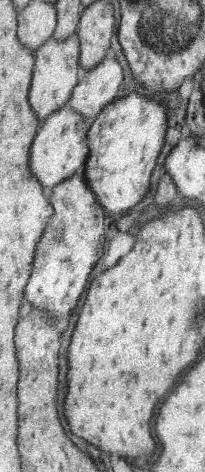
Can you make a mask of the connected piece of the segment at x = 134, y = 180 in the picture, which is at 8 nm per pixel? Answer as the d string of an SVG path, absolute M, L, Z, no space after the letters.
M131 92L110 103L90 122L90 156L85 165L86 178L97 201L103 205L109 224L123 217L151 189L151 177L167 135L167 103L147 94Z

